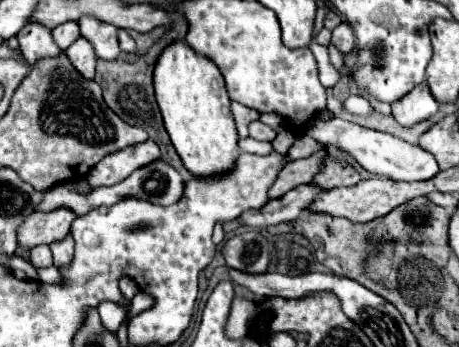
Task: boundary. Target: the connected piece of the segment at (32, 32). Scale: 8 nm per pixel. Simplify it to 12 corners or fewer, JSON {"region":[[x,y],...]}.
{"region":[[28,23],[16,37],[30,65],[60,51],[52,31]]}

